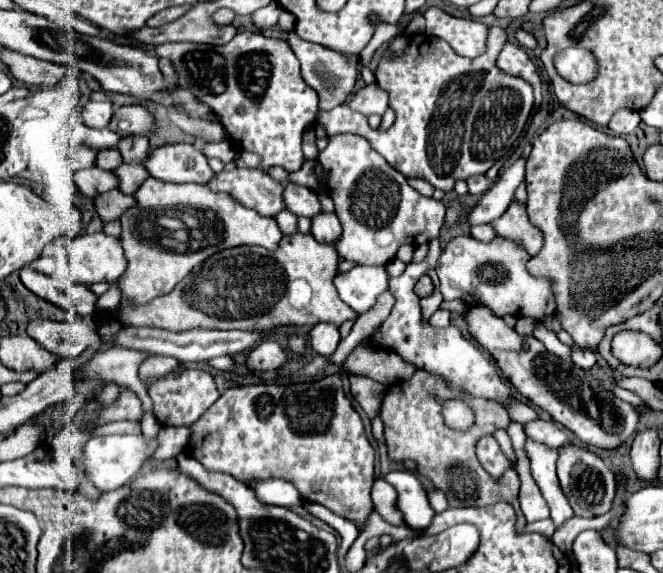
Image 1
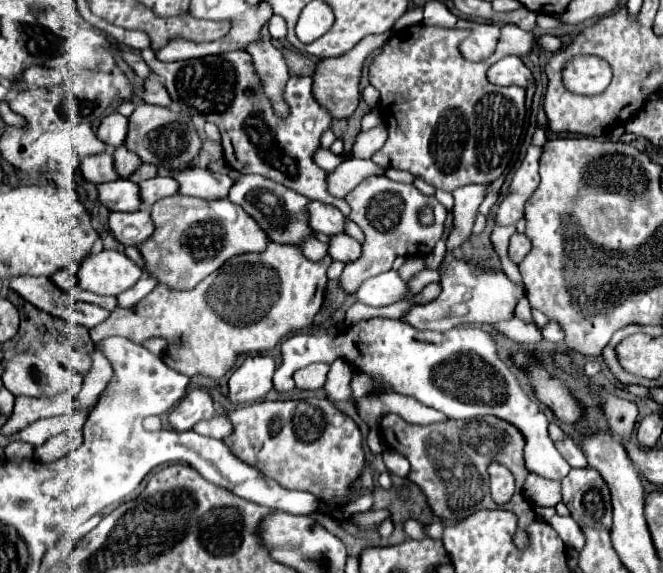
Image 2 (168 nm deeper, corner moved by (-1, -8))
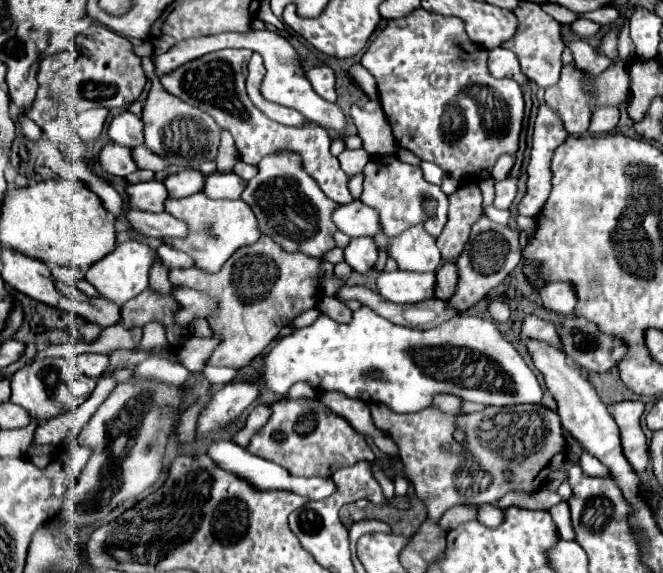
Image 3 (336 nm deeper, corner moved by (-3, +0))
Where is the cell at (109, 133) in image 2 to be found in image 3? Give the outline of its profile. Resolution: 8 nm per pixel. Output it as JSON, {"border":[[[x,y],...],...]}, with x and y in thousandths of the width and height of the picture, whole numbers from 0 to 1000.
{"border":[[[190,194],[190,197],[181,197],[169,208],[169,215],[163,222],[163,239],[172,250],[199,260],[199,257],[217,253],[217,229],[214,225],[217,225],[214,208],[199,201],[196,194]]]}

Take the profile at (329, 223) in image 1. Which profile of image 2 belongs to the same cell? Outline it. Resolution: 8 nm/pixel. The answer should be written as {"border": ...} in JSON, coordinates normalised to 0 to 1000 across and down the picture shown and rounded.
{"border":[[[516,407],[516,410],[498,410],[498,421],[495,421],[495,445],[504,452],[504,455],[516,455],[516,459],[525,459],[525,455],[534,455],[543,449],[543,424],[537,417],[531,417],[528,410]]]}

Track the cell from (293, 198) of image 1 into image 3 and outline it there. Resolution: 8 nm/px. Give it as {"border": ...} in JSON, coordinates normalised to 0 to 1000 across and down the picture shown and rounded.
{"border":[[[546,351],[513,358],[501,375],[504,393],[528,414],[564,414],[573,403],[573,379]]]}

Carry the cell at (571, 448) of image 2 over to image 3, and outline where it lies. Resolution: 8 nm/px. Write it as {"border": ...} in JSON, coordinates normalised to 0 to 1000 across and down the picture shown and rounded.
{"border":[[[881,791],[881,794],[875,798],[875,815],[878,815],[878,822],[881,822],[884,829],[890,829],[890,832],[923,832],[920,822],[917,822],[917,815],[911,815],[899,798],[893,798],[893,794],[887,794],[887,791]]]}

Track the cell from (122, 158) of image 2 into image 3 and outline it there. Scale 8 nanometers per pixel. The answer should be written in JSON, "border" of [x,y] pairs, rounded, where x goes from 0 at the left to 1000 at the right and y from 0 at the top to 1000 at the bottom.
{"border":[[[205,257],[205,260],[199,260],[199,274],[202,274],[202,281],[208,284],[208,291],[211,295],[226,295],[226,298],[244,298],[244,295],[250,295],[250,284],[247,284],[247,277],[241,274],[241,271],[235,271],[235,267],[229,267],[223,257]]]}

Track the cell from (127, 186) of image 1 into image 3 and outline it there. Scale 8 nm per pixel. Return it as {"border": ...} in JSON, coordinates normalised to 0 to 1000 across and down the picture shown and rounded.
{"border":[[[281,295],[281,298],[271,298],[265,305],[256,305],[247,316],[247,323],[250,323],[253,337],[256,337],[256,347],[271,347],[271,344],[302,337],[305,326],[308,326],[308,305],[302,298]]]}

